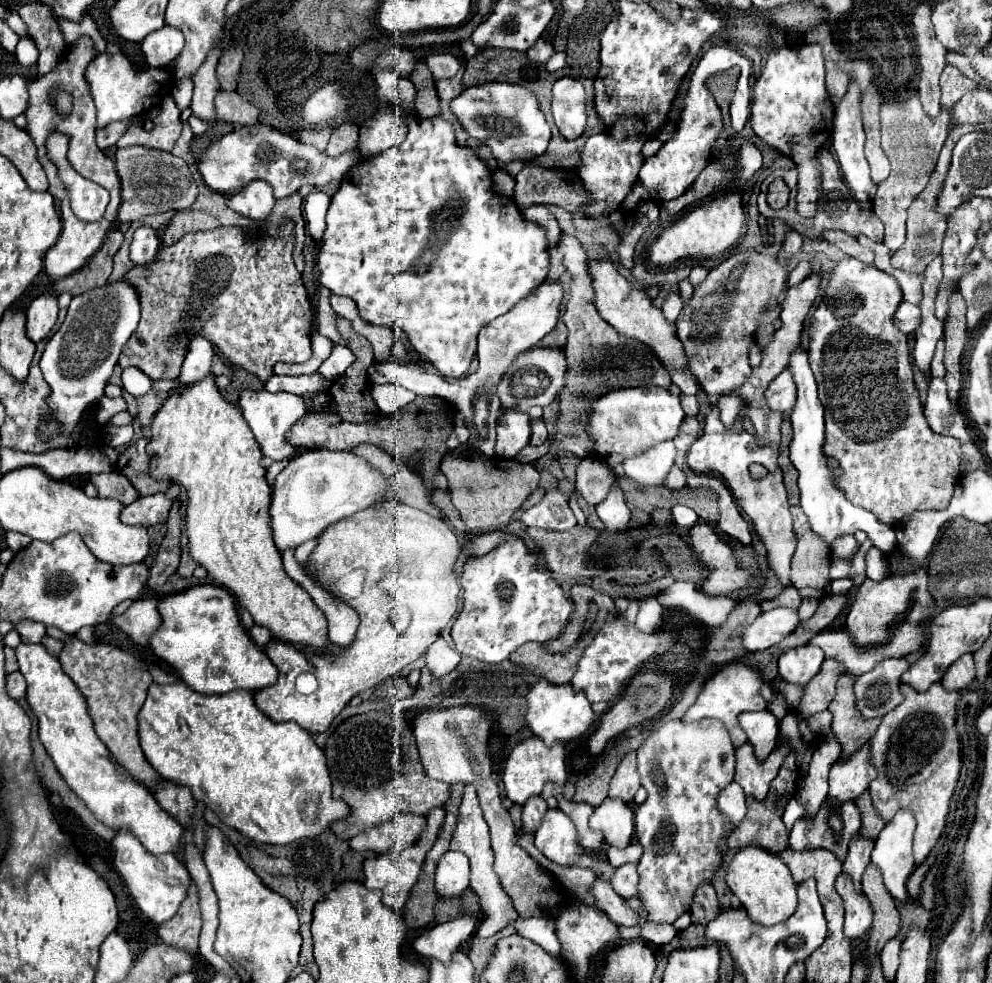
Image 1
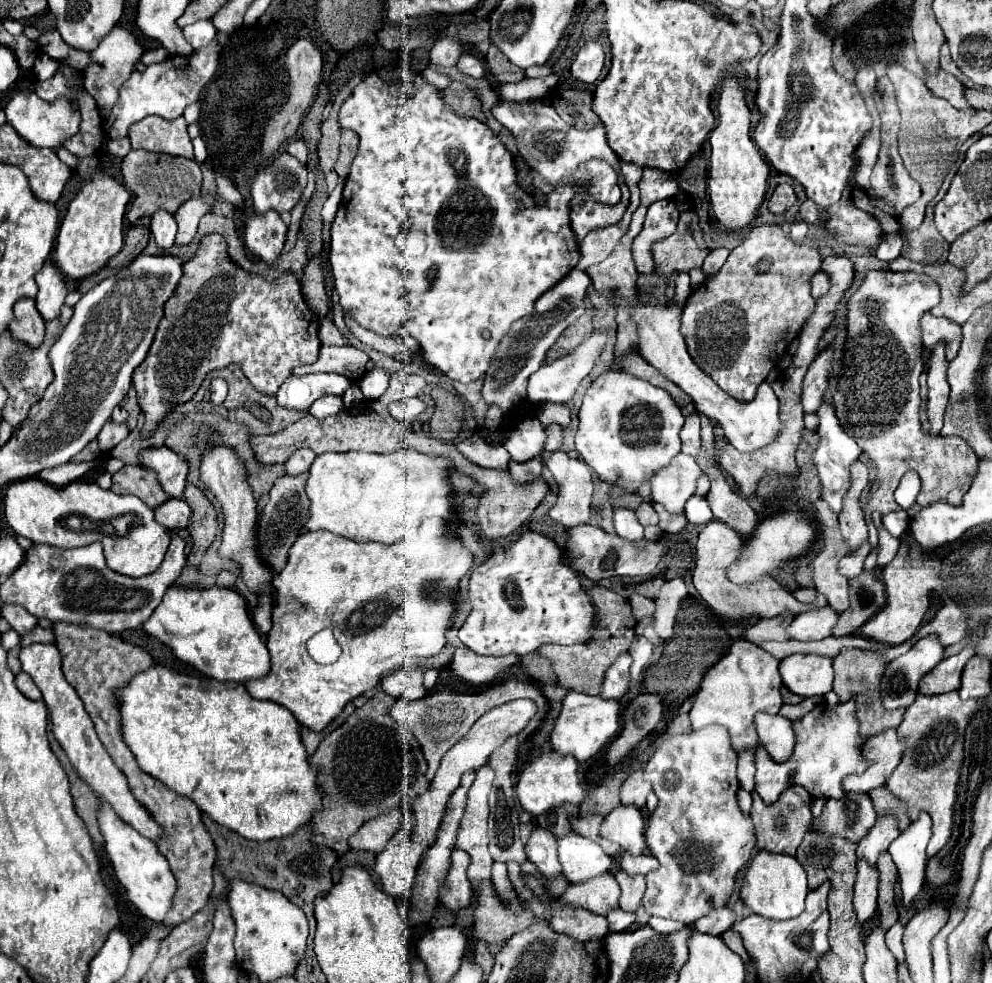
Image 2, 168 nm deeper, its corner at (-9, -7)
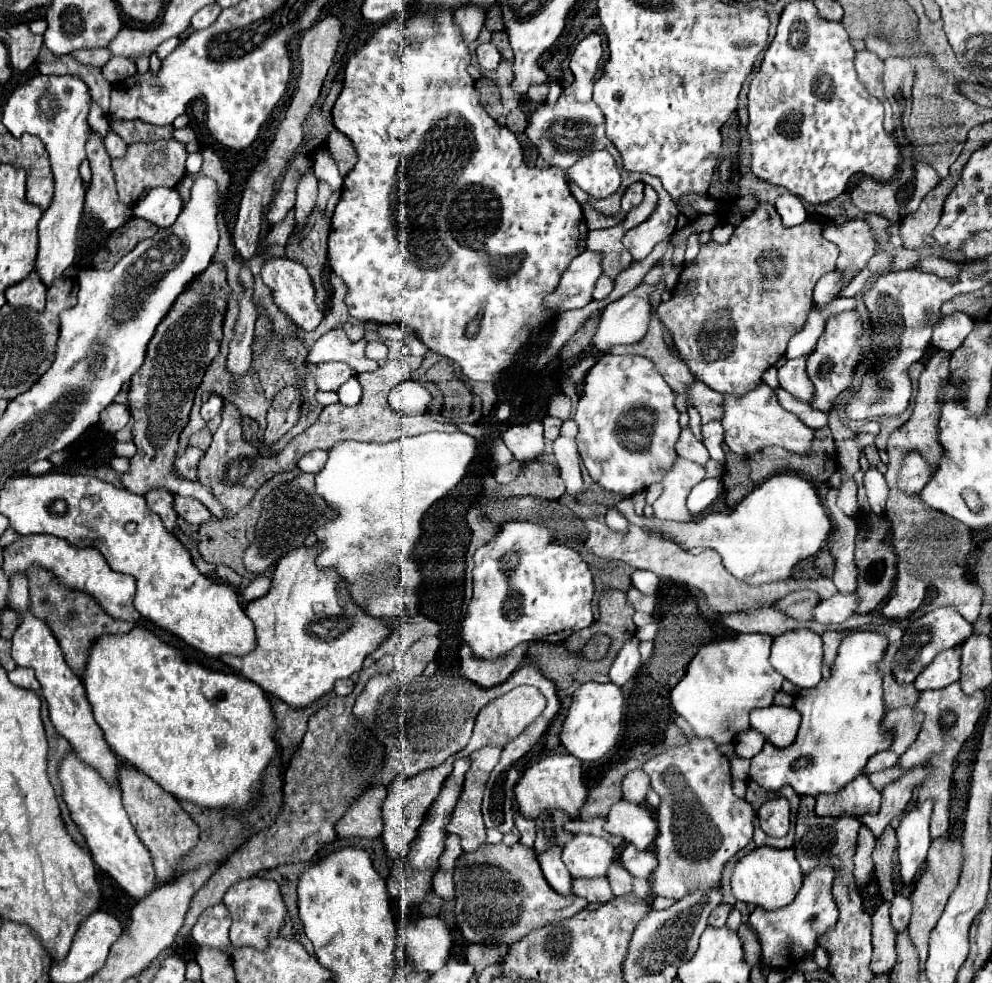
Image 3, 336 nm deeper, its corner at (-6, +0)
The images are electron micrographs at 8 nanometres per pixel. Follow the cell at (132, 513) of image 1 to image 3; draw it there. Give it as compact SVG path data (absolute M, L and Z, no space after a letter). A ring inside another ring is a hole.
M177 496L175 498L175 512L185 518L187 522L191 524L203 524L211 518L211 512L195 498L183 498L183 496Z

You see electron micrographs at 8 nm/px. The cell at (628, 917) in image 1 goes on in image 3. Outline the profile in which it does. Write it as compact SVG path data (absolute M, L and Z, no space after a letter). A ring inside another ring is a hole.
M577 878L573 880L573 894L587 898L587 902L599 902L599 904L605 904L613 898L607 878L591 878L591 880Z

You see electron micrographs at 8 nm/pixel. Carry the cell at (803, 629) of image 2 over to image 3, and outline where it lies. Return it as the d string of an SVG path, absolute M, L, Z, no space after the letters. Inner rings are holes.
M837 592L835 596L819 602L813 610L813 620L821 624L839 624L845 622L849 616L855 614L859 606L859 596L855 592L851 594L841 594Z

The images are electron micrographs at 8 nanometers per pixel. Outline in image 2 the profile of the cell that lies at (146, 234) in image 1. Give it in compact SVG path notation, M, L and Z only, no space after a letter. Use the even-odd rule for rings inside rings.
M166 211L154 213L152 223L150 223L150 231L152 231L152 237L160 249L170 249L174 245L176 229L178 229L176 221L170 213L166 213Z

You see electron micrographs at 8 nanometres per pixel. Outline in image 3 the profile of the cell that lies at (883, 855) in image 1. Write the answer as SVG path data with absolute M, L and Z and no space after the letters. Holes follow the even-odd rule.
M931 798L923 804L917 804L913 810L909 810L899 828L897 828L897 840L899 840L899 864L901 864L901 878L905 884L911 884L919 866L923 864L931 836L929 836L929 818L931 818L933 802Z

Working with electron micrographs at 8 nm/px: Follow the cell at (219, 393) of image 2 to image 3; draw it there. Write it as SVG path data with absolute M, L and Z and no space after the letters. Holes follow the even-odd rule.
M211 396L203 406L201 406L201 418L203 420L211 420L211 418L215 418L217 414L221 412L221 406L219 406L219 396Z

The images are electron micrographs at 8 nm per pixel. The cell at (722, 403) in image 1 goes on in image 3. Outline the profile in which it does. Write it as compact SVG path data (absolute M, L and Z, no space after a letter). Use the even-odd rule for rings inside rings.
M759 384L751 394L745 394L741 398L725 396L725 416L721 420L725 428L725 444L741 456L751 456L765 446L781 446L795 454L809 454L811 442L813 442L813 428L805 426L795 414L781 408L777 402L773 390L767 384Z

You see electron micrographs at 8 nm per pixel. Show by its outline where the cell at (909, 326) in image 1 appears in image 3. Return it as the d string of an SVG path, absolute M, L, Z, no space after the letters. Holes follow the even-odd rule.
M955 312L951 316L945 316L939 324L935 324L931 342L939 350L953 352L961 346L961 342L971 330L973 330L973 320L963 312Z

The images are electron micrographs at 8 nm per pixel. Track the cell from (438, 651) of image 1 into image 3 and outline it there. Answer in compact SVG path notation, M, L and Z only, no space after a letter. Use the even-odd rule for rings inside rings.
M527 642L519 644L511 652L507 652L505 656L501 656L497 660L481 660L481 658L473 656L473 652L467 644L463 644L459 650L461 674L465 678L471 678L471 682L475 682L483 688L491 688L495 684L501 684L519 668L519 664L525 658L527 646L529 646Z

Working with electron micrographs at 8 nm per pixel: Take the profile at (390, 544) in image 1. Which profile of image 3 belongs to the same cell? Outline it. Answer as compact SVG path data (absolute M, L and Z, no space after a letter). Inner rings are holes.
M315 546L293 550L277 564L269 594L245 604L247 616L255 624L255 650L251 650L251 654L245 654L243 658L223 654L221 660L241 672L247 680L259 684L263 690L275 694L295 708L309 706L325 692L331 692L335 680L349 678L351 674L361 670L365 656L371 654L391 632L383 620L367 616L359 606L349 606L347 610L343 610L339 606L335 582L337 574L333 570L319 570L315 566Z

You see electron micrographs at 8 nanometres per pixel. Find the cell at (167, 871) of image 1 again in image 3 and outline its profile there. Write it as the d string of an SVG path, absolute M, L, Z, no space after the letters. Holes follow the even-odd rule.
M75 750L67 752L61 758L57 776L63 790L63 800L73 822L79 826L81 836L85 838L85 848L91 852L93 862L103 872L107 872L131 898L143 900L155 890L153 862L151 854L145 850L129 822L129 816L121 802L119 784L109 784L93 766L83 764Z

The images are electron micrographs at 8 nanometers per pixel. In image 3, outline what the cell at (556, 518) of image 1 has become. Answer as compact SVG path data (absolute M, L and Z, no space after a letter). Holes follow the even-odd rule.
M559 436L553 442L553 452L555 452L557 468L565 482L567 494L571 494L571 496L579 494L583 490L583 482L581 482L581 456L579 456L575 438Z

